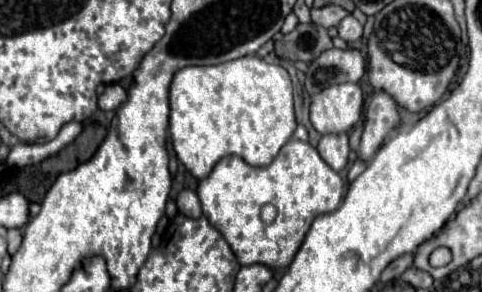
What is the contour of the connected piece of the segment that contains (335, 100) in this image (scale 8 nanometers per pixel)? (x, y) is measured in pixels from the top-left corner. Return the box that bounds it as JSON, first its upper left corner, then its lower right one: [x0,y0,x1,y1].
[311,83,363,133]

